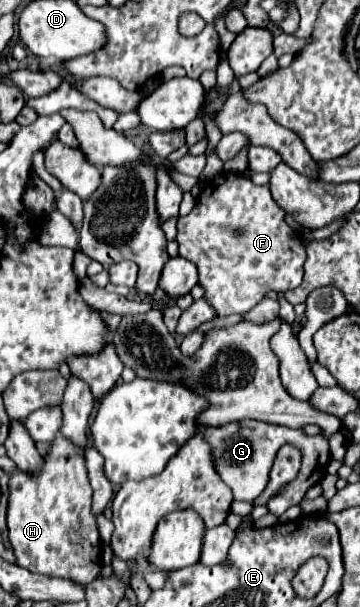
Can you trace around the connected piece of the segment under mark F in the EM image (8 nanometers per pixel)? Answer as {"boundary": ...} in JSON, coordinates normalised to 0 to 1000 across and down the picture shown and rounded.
{"boundary":[[[614,283],[597,297],[564,306],[542,343],[519,356],[497,356],[492,399],[497,422],[531,428],[553,445],[553,468],[569,474],[569,491],[597,507],[603,521],[636,521],[653,514],[686,514],[719,501],[747,478],[797,481],[836,468],[847,409],[825,379],[808,379],[792,362],[792,349],[758,329],[747,306],[703,303],[681,287]]]}

